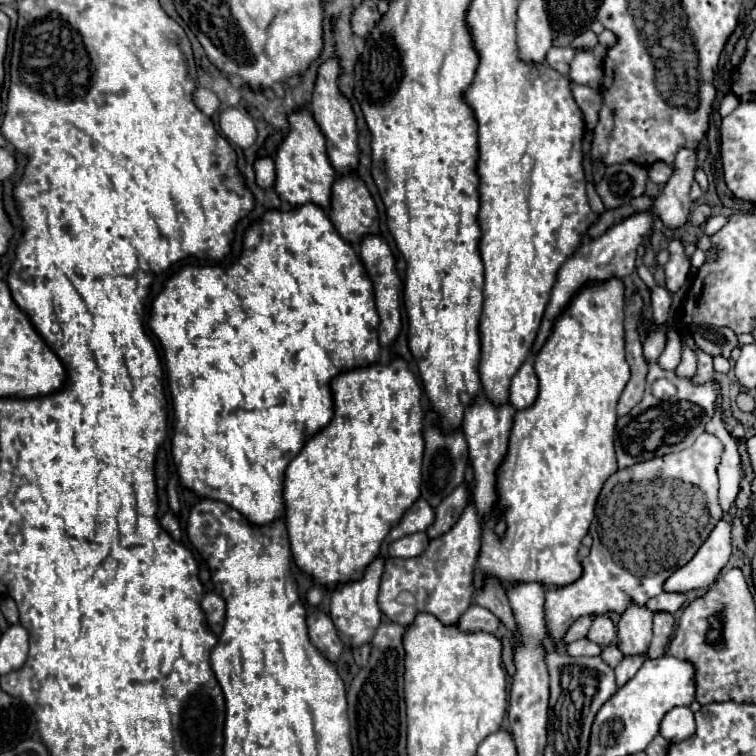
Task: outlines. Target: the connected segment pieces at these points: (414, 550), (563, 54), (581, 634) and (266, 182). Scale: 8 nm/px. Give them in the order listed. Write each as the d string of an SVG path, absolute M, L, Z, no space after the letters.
M420 532L420 534L408 534L396 542L392 542L388 546L388 556L392 558L414 558L418 554L424 552L426 548L426 534Z
M554 46L554 48L550 48L550 52L546 54L546 64L566 76L568 70L570 70L570 60L572 60L572 56L574 56L574 48L570 48L570 46L556 48L556 46Z
M582 616L582 618L578 618L568 630L566 630L566 634L564 634L564 644L570 644L570 642L574 642L574 640L580 640L580 638L586 638L586 634L588 634L588 628L590 628L590 622L592 622L592 616Z
M264 156L264 158L258 158L254 162L254 174L256 174L256 184L260 188L272 188L274 186L274 160L270 156Z

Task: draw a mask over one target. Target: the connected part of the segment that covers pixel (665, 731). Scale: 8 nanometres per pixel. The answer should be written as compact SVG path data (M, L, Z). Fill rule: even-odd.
M678 706L672 708L662 724L660 724L660 734L668 740L668 742L680 742L690 738L696 732L696 724L694 724L694 714L690 712L690 708L686 706Z

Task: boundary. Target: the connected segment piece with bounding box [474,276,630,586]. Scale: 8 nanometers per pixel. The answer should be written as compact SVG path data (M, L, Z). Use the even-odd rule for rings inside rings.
M610 278L610 280L592 280L586 282L566 304L566 308L562 310L562 314L556 318L552 332L548 336L548 340L544 342L544 346L538 350L538 354L534 356L534 370L540 382L540 392L536 402L526 408L526 410L518 410L514 414L514 424L512 424L512 432L510 432L510 442L508 442L508 454L498 470L498 502L502 506L506 506L506 514L504 520L508 524L506 534L502 538L498 538L492 532L492 520L488 520L482 526L482 550L480 550L480 558L476 562L476 570L474 570L474 584L480 586L482 584L482 576L484 574L496 574L500 578L502 584L512 584L512 582L542 582L544 586L566 586L570 582L574 582L576 578L580 578L582 574L582 566L580 566L580 558L578 558L578 548L580 548L580 540L588 534L590 522L594 518L594 506L596 506L596 498L602 490L602 484L608 480L608 476L612 476L618 468L616 468L616 454L614 454L614 428L616 428L616 402L630 378L630 366L626 362L624 356L624 282L620 278Z

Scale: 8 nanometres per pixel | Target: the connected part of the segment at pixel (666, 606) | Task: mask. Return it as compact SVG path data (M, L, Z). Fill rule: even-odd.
M662 592L654 598L650 598L646 602L646 606L652 610L652 612L658 612L658 610L666 610L666 612L676 612L682 604L686 602L686 594L682 592Z

